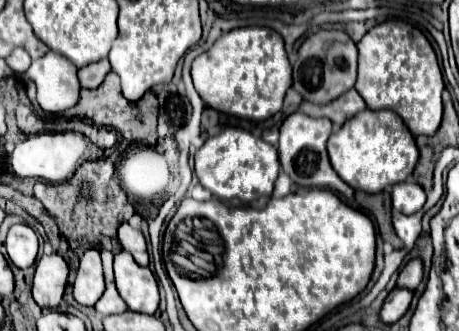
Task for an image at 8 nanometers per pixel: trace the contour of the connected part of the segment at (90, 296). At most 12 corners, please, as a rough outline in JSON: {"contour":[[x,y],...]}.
{"contour":[[99,250],[81,256],[73,298],[93,306],[103,294]]}

